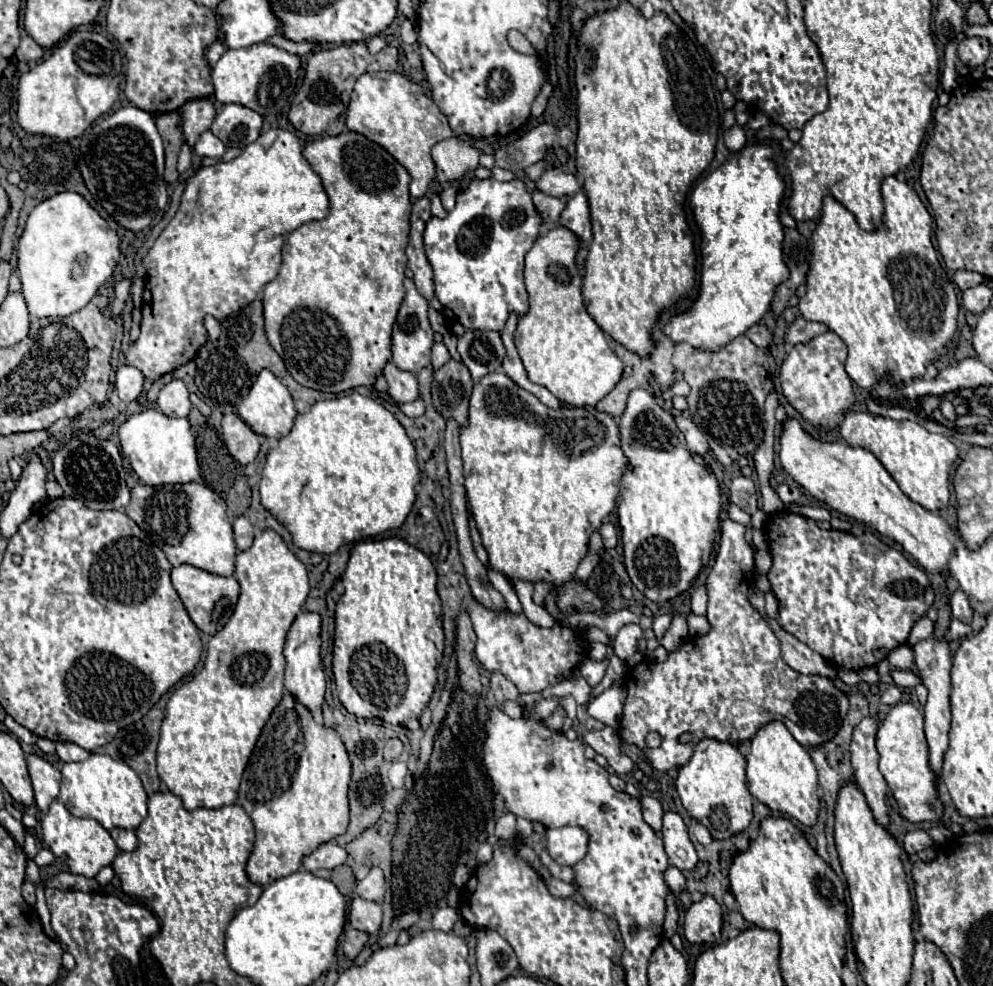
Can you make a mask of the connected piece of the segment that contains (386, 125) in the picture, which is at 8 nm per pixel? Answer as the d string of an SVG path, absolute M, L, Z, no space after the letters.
M376 71L358 77L348 105L346 127L382 145L402 167L406 167L412 177L412 201L424 197L434 179L434 161L430 157L430 149L438 141L452 135L446 117L434 105L434 101L424 95L422 85L412 83L406 75L396 71Z

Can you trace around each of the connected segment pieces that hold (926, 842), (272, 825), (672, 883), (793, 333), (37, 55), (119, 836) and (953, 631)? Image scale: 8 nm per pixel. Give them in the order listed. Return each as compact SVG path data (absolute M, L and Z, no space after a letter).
M922 829L912 831L912 833L908 833L904 837L904 849L906 849L908 855L914 855L914 853L918 853L924 847L930 847L930 845L932 845L932 837L926 831L922 831Z
M284 693L284 699L274 709L268 719L254 751L250 763L244 771L242 785L238 791L238 805L248 813L254 823L256 839L252 855L246 863L248 879L254 885L268 885L282 875L292 875L302 867L302 859L318 849L318 845L332 841L342 835L348 827L348 783L350 783L350 761L340 741L338 733L318 725L310 711L300 703L294 703L290 695Z
M668 867L666 873L664 873L664 879L666 879L666 883L668 883L668 887L672 889L674 895L680 895L686 889L686 879L684 879L682 871L676 869L676 867Z
M796 317L790 325L788 325L788 341L792 345L796 343L806 343L822 333L826 333L828 327L824 323L812 323L812 321L806 321L804 317Z
M24 37L24 39L20 41L20 45L18 45L16 53L14 53L14 57L18 59L18 63L20 63L20 65L36 63L36 61L40 61L40 59L42 59L42 55L44 55L44 51L34 43L34 39L32 39L32 37Z
M112 829L110 835L116 841L116 845L118 845L120 851L134 851L136 845L138 845L138 839L136 839L134 831L128 831L128 829Z
M952 619L952 625L950 625L950 629L948 629L948 639L950 639L950 641L952 641L952 639L966 637L966 635L970 635L970 633L972 633L972 627L970 627L970 625L966 625L966 623L958 621L958 619Z

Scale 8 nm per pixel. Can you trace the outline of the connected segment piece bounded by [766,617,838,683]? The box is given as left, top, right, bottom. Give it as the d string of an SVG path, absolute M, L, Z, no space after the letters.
M766 617L766 623L768 623L768 627L774 631L774 635L780 641L780 653L782 653L782 659L784 659L786 665L790 665L794 671L798 671L802 675L822 675L822 677L826 677L826 679L836 683L838 673L836 673L836 669L832 669L822 659L822 655L812 651L808 645L802 645L794 635L786 633L778 625L776 619Z

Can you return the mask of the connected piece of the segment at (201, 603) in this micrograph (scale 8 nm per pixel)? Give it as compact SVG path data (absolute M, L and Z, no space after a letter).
M178 565L172 569L172 585L178 593L178 597L182 599L192 623L198 627L198 631L214 635L218 633L230 619L234 605L238 601L238 581L234 577L220 577L220 575L212 575L208 571L202 571L198 567L192 565Z

